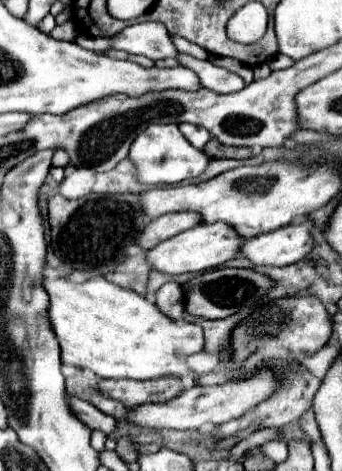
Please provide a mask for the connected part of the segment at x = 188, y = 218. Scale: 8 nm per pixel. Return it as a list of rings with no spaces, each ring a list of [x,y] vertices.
[[[173,212],[173,214],[165,214],[161,218],[151,220],[145,230],[139,236],[139,246],[143,250],[151,250],[153,246],[157,246],[159,242],[177,236],[179,232],[185,232],[193,226],[197,226],[201,222],[201,218],[197,218],[197,214],[189,214],[189,212]]]

